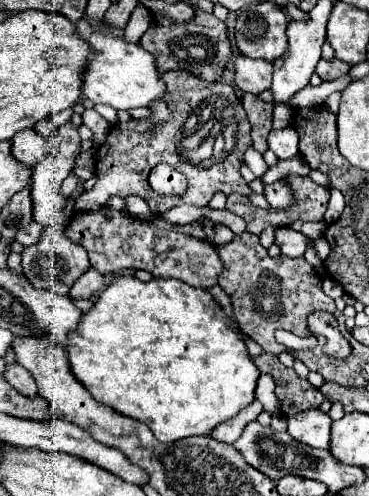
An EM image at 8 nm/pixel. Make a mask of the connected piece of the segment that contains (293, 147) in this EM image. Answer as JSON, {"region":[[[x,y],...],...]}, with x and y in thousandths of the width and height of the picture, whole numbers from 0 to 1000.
{"region":[[[775,256],[759,264],[732,264],[726,296],[743,304],[759,321],[791,321],[808,308],[808,268],[797,256]]]}

